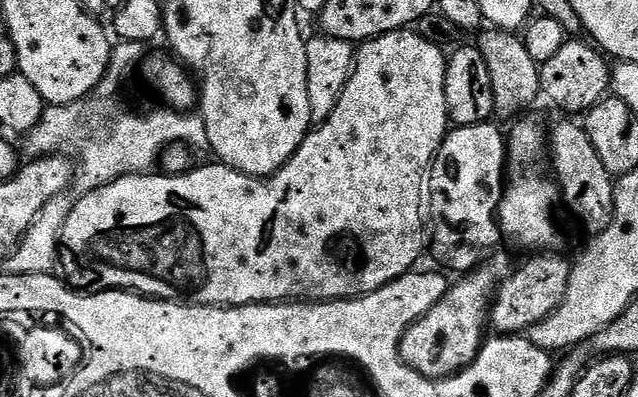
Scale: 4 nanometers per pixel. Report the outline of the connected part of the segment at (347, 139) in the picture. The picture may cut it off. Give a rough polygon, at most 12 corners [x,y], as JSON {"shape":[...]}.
{"shape":[[365,39],[270,176],[81,194],[89,292],[360,299],[426,251],[448,60]]}

